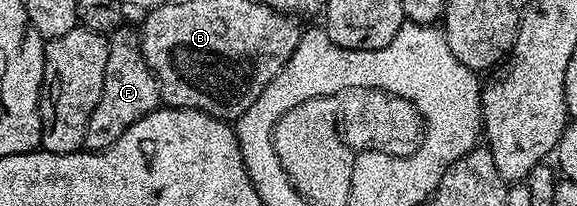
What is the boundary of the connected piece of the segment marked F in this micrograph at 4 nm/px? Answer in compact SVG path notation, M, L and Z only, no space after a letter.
M119 27L107 36L109 53L107 74L103 74L103 94L99 106L91 110L91 122L87 122L85 135L84 147L91 152L102 152L115 146L135 122L142 120L148 112L154 112L161 104L161 88L143 56L138 29L129 27Z

